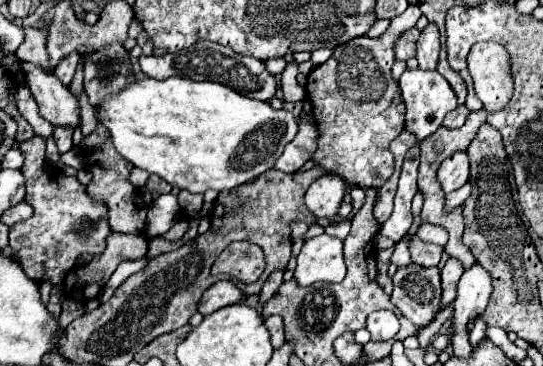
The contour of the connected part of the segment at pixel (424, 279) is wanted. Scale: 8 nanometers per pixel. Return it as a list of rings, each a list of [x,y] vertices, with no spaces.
[[[415,263],[399,267],[393,275],[391,301],[415,325],[429,325],[441,303],[441,277],[437,267],[419,267]]]

